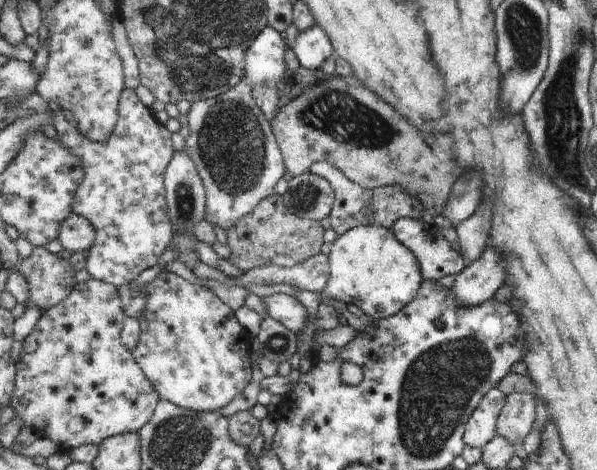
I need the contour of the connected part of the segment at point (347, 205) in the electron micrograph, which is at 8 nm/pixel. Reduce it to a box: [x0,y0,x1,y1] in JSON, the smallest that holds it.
[310,163,426,235]

